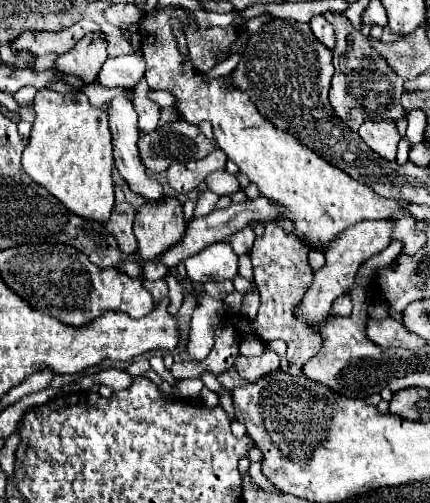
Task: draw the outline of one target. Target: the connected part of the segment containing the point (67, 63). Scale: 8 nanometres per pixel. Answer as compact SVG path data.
M100 32L84 36L72 50L68 50L64 56L56 60L56 68L64 74L72 74L78 78L84 78L84 82L92 82L100 66L108 58L108 40Z

